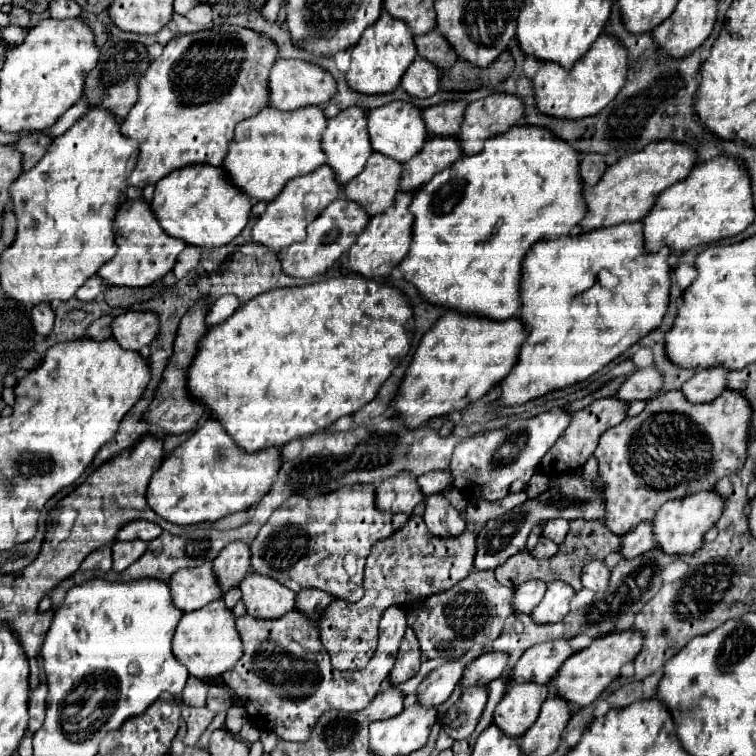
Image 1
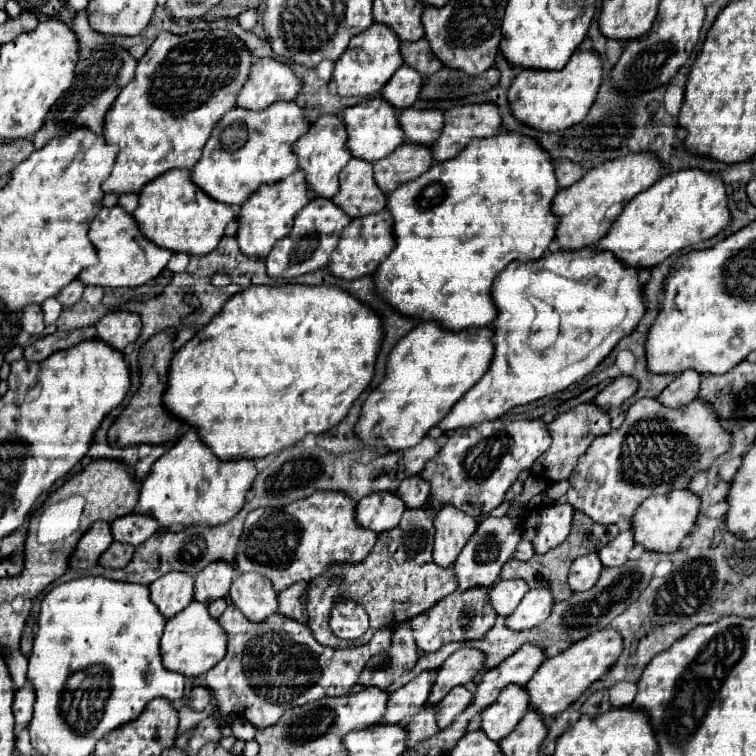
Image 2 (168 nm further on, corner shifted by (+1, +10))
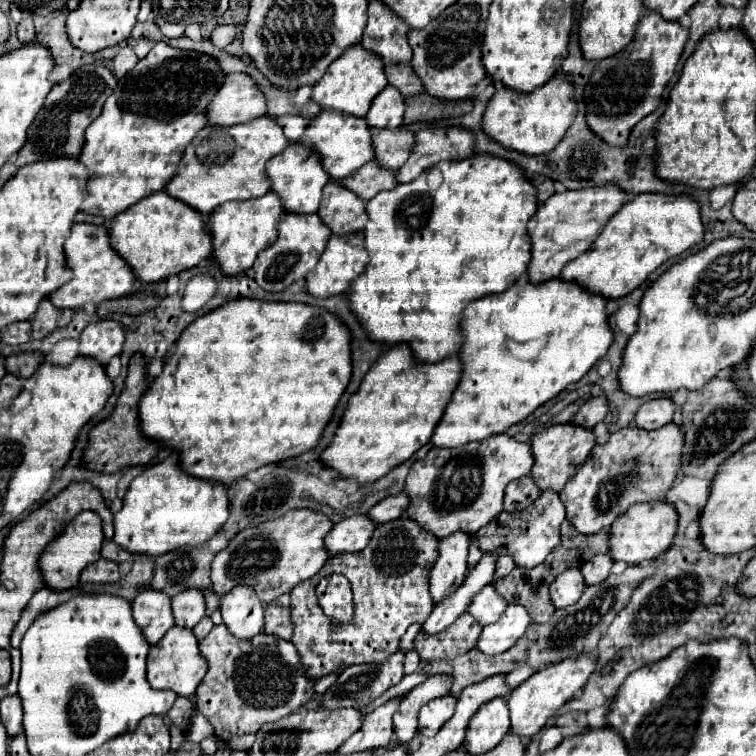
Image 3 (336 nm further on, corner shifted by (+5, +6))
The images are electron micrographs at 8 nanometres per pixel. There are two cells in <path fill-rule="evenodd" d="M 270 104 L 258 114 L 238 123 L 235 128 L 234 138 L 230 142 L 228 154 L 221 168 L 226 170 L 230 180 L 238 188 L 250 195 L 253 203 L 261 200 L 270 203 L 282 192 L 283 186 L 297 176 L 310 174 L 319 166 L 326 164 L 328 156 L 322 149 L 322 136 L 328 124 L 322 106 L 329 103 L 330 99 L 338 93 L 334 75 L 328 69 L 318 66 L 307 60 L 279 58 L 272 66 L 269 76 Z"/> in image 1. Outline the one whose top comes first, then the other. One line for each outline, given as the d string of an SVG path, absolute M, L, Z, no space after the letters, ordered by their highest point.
M279 58L272 66L269 76L270 104L277 110L292 111L303 106L321 105L329 103L338 93L334 75L328 69L307 60Z
M321 105L303 106L292 111L277 110L272 106L263 108L255 116L236 125L234 138L230 142L228 154L221 168L226 170L230 180L234 181L238 188L250 195L253 203L261 200L270 203L278 197L283 186L286 186L291 178L310 174L319 166L326 164L328 156L322 149L322 136L329 119L324 116L322 109Z

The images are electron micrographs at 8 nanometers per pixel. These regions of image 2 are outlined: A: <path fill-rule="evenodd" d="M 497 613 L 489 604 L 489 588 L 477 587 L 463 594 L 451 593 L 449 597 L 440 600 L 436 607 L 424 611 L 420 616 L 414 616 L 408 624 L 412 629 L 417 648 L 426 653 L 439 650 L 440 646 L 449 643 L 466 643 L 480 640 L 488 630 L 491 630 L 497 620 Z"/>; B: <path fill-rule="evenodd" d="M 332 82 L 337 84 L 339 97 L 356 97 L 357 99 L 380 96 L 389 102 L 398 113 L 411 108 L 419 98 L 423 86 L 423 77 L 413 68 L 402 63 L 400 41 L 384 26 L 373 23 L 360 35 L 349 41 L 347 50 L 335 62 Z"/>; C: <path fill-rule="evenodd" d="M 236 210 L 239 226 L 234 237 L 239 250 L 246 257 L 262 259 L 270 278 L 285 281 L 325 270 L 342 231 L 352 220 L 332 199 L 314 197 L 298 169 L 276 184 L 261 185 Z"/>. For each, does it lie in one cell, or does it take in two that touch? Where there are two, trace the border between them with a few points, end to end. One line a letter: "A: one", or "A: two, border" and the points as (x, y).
A: one
B: two, border (403, 65), (390, 76), (379, 90), (379, 95)
C: two, border (313, 196), (294, 216), (292, 227), (288, 233), (272, 246), (263, 260)

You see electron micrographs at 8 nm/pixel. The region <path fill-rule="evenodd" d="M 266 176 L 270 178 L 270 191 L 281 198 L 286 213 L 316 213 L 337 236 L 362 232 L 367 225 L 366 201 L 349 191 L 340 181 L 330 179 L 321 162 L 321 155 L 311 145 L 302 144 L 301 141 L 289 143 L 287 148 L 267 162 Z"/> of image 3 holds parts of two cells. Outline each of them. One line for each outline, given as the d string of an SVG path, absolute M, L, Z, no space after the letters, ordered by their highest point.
M301 141L289 143L287 148L271 158L266 165L266 176L270 178L270 191L278 194L283 209L292 215L317 213L321 205L323 188L330 180L321 162L321 155L318 155L311 145L302 144Z
M336 179L327 181L317 215L332 233L345 236L362 232L367 225L366 201L340 184Z

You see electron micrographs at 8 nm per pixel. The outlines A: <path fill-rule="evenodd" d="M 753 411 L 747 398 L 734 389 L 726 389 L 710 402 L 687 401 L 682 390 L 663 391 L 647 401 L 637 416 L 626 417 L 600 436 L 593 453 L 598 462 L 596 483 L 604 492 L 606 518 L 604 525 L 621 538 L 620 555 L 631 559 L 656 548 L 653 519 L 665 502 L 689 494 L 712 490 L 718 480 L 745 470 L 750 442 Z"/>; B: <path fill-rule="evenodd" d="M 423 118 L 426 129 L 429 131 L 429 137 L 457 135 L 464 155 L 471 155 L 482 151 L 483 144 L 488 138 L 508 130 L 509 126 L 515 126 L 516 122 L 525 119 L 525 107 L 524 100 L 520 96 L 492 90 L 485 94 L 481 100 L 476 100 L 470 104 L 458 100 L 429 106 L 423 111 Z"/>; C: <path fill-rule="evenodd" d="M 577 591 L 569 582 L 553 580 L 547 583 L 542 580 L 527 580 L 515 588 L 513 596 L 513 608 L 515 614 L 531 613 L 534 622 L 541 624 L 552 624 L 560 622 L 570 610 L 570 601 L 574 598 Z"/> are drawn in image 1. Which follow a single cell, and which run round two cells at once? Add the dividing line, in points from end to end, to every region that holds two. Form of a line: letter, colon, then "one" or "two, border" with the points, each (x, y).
A: two, border (652, 521), (640, 521), (621, 539)
B: two, border (469, 104), (463, 113), (463, 120), (457, 135)
C: two, border (547, 583), (543, 597), (531, 612)

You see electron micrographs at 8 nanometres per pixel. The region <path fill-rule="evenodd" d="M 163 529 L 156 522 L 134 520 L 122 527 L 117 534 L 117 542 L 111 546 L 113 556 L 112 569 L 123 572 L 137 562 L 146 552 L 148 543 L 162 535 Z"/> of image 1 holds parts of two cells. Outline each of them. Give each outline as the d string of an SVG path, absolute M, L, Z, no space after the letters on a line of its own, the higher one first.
M134 520L122 527L117 534L117 541L145 540L148 543L162 535L163 529L156 522Z
M145 540L117 541L111 546L113 556L112 569L123 572L127 567L137 562L146 552L148 542Z

